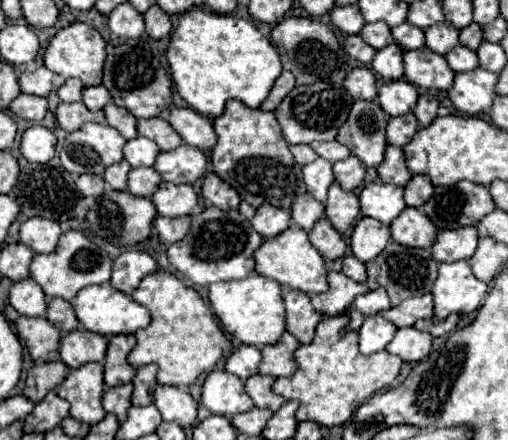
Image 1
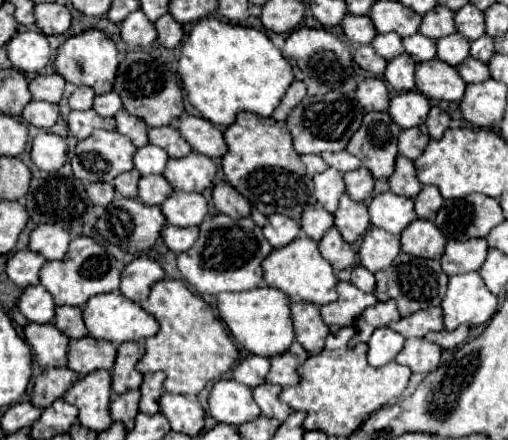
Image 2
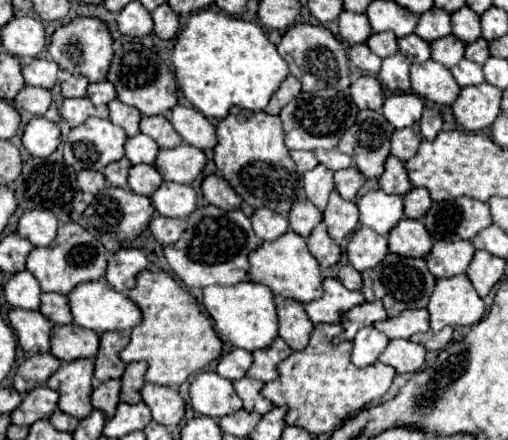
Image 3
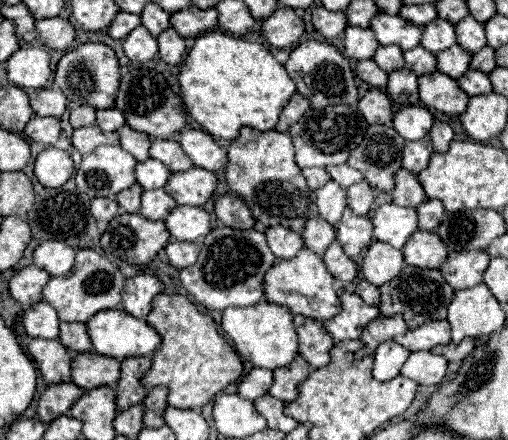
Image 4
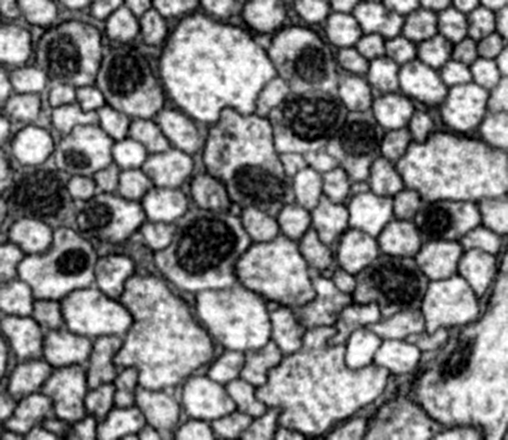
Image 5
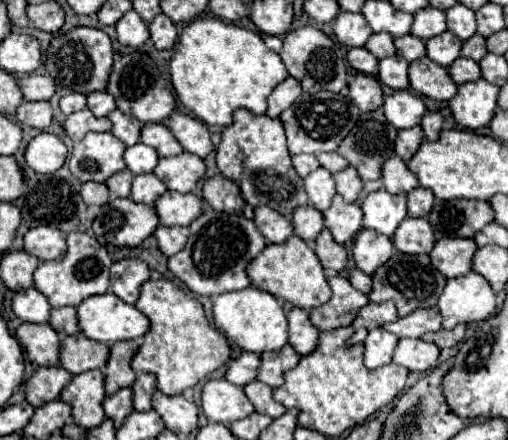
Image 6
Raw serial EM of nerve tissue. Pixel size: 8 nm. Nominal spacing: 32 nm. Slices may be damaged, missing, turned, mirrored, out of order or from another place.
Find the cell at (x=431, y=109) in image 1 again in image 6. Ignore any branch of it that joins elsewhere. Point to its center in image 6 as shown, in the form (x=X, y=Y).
(x=432, y=124)

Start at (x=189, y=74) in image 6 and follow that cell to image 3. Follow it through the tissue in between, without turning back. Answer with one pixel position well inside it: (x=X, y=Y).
(x=221, y=62)

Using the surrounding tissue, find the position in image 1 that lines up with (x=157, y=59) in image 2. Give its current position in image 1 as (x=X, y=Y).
(x=143, y=51)

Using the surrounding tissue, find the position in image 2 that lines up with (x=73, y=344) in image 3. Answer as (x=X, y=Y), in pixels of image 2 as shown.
(x=88, y=357)

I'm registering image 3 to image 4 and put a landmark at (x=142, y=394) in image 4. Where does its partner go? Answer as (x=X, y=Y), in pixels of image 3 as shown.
(x=118, y=368)

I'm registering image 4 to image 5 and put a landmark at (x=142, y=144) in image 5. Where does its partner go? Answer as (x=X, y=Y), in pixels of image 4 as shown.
(x=162, y=163)

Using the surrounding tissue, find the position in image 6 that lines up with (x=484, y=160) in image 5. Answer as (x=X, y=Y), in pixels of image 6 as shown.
(x=498, y=156)

